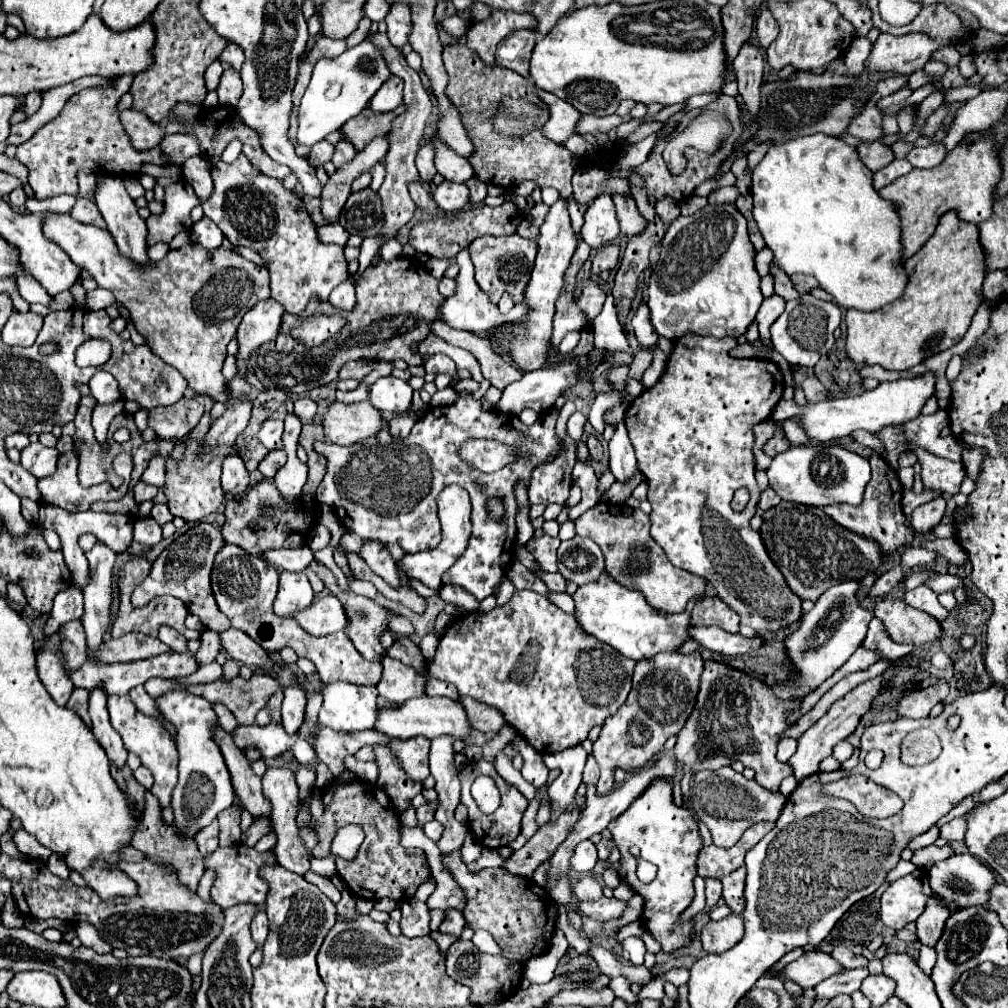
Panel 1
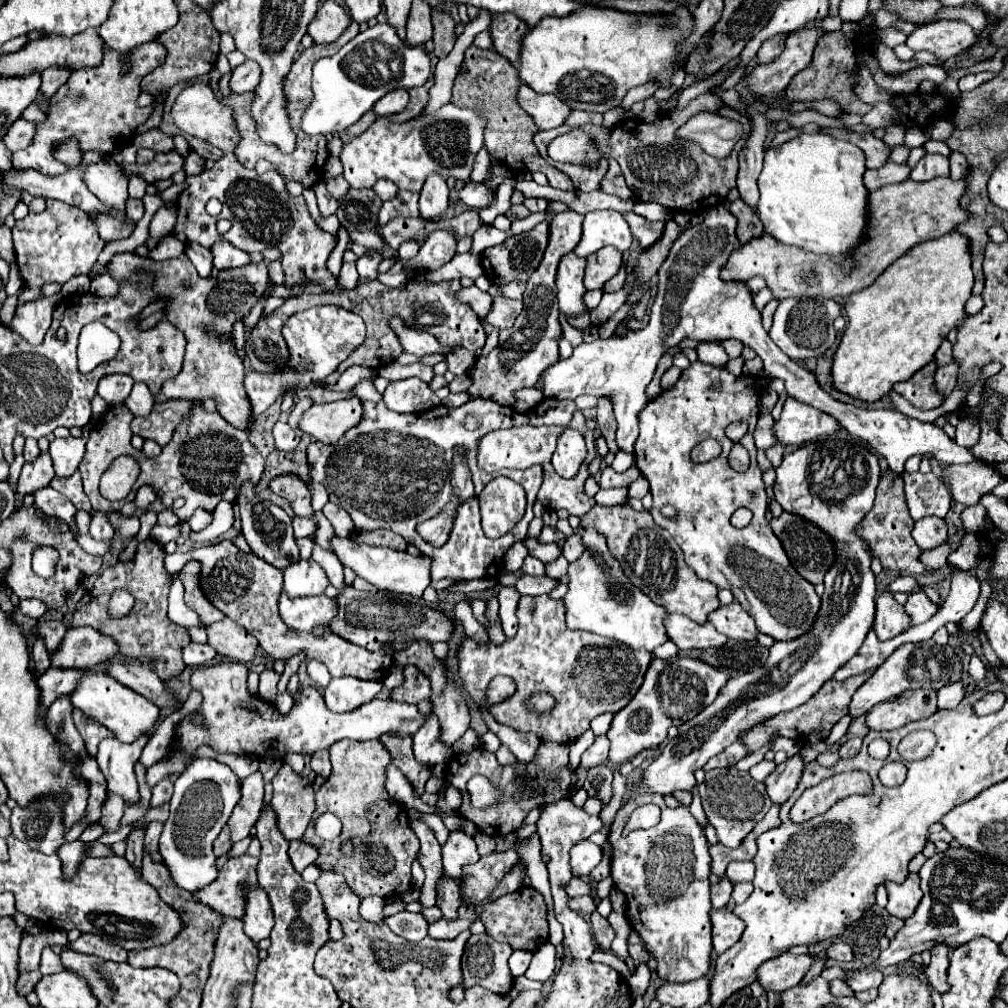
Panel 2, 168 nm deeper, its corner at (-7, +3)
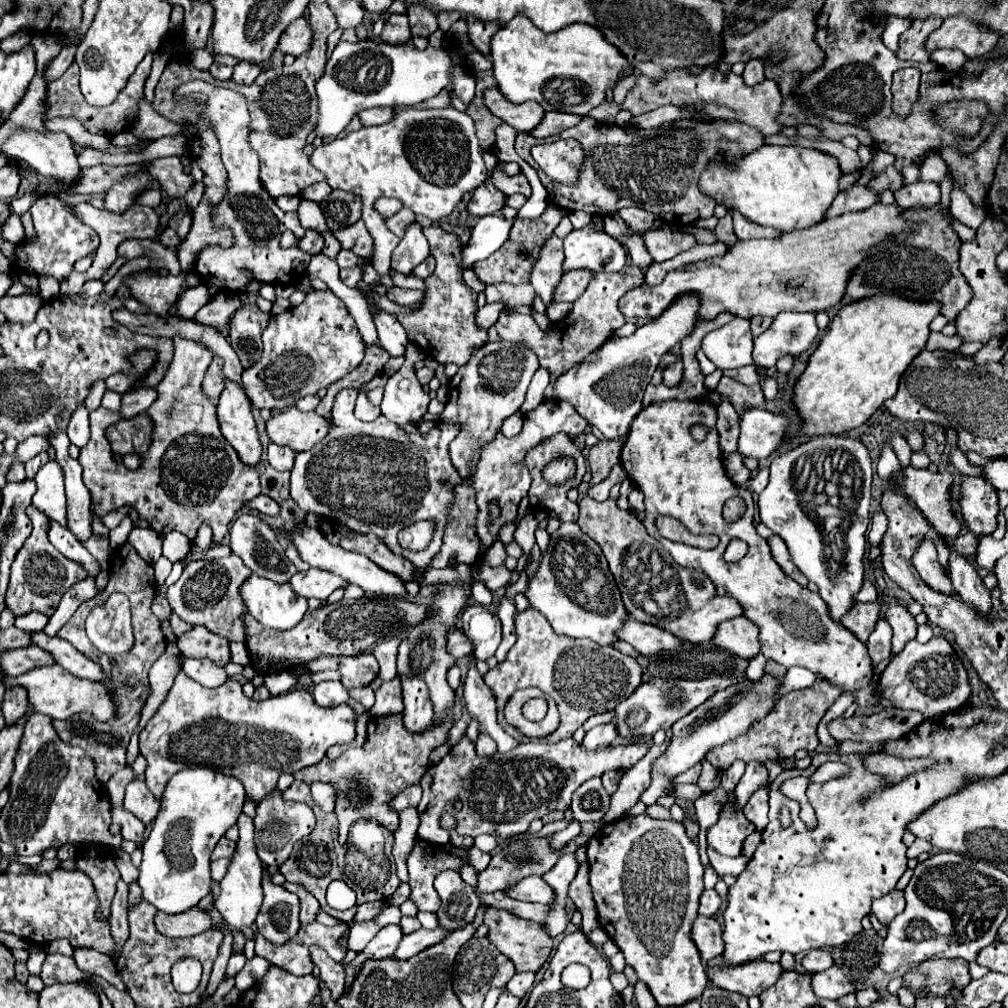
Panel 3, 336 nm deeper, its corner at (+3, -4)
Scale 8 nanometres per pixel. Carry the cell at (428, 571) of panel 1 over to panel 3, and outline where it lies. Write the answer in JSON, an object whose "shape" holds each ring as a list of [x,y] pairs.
{"shape":[[[305,526],[305,530],[303,530],[301,536],[293,536],[289,532],[289,540],[295,544],[301,560],[305,560],[313,568],[321,568],[321,570],[333,572],[333,574],[345,578],[349,584],[357,584],[365,592],[371,592],[371,594],[377,594],[377,596],[407,596],[407,590],[405,590],[407,582],[403,578],[399,578],[393,572],[383,570],[381,566],[377,566],[375,562],[371,562],[369,558],[365,558],[365,556],[361,556],[357,552],[349,552],[349,550],[345,550],[341,546],[329,544],[329,540],[325,540],[325,536],[323,536],[321,530]]]}

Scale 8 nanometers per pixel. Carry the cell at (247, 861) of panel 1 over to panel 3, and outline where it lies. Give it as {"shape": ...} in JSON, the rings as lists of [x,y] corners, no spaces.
{"shape":[[[193,906],[181,914],[165,914],[157,912],[155,916],[157,930],[169,938],[185,938],[195,936],[197,932],[211,928],[211,914],[201,906]]]}

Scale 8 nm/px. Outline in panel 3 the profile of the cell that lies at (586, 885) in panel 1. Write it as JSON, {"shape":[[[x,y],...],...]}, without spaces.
{"shape":[[[529,876],[521,880],[521,884],[515,884],[509,888],[507,896],[515,900],[525,900],[525,902],[539,902],[539,904],[551,904],[555,900],[555,890],[545,884],[541,876]]]}

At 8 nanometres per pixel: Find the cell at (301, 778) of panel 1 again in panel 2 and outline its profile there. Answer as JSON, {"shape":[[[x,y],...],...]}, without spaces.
{"shape":[[[283,763],[283,767],[273,777],[271,809],[275,809],[279,831],[287,841],[303,839],[303,833],[315,811],[313,787],[287,763]]]}

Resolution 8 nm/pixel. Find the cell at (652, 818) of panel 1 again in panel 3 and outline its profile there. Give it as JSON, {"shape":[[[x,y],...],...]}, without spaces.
{"shape":[[[621,816],[615,822],[605,824],[589,840],[587,860],[591,866],[589,884],[593,888],[599,922],[623,952],[625,962],[635,968],[639,980],[649,986],[657,1004],[681,1006],[699,998],[707,984],[707,970],[691,938],[691,928],[697,918],[705,868],[685,826],[675,820],[655,820],[651,816]]]}

